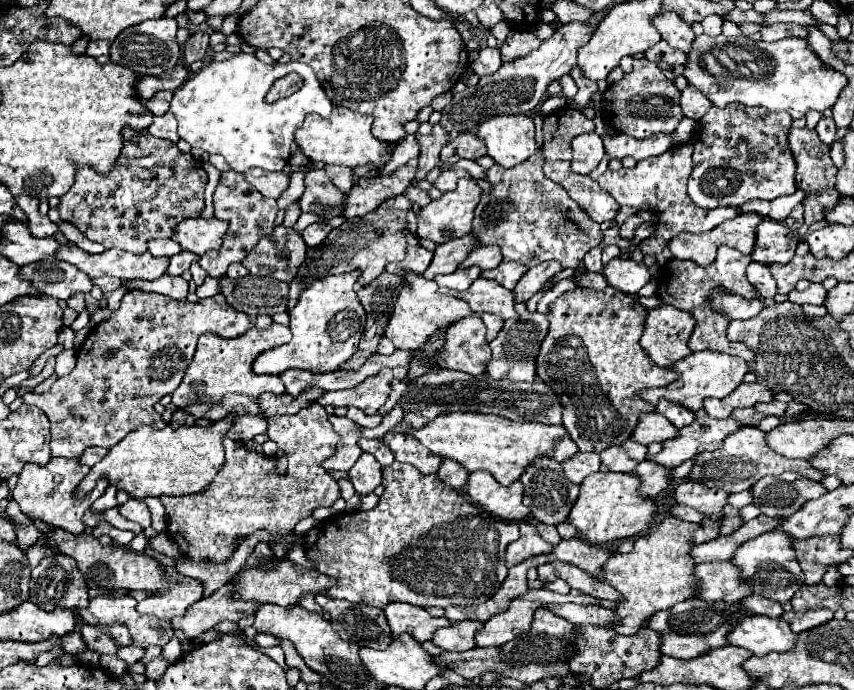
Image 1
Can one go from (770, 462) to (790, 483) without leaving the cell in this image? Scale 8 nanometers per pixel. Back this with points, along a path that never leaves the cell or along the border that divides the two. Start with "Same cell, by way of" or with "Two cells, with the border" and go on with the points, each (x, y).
Two cells, with the border (750, 490), (751, 486), (756, 484), (761, 478), (768, 475), (778, 476), (785, 472), (794, 472), (815, 482), (820, 482)

